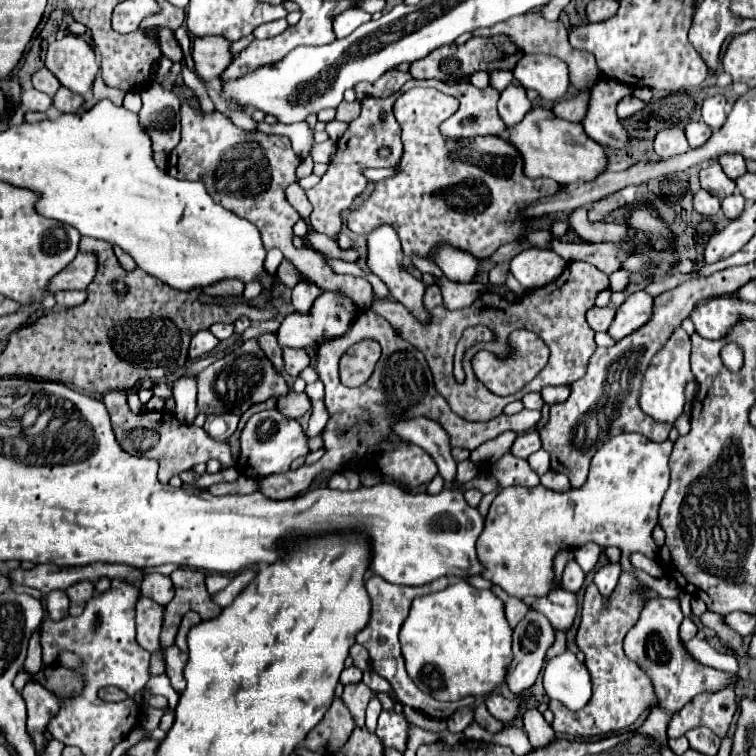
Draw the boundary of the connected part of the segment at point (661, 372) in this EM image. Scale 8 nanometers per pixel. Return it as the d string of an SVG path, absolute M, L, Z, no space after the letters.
M678 328L674 336L670 336L668 344L652 358L652 364L648 366L644 374L644 384L642 384L642 396L640 396L640 406L642 410L652 416L658 422L674 424L684 408L684 384L694 380L692 370L690 370L690 336Z

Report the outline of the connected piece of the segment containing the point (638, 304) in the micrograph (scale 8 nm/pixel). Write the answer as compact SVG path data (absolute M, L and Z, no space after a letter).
M634 292L616 310L616 318L608 328L608 334L614 340L622 340L624 336L640 328L640 324L646 324L650 314L652 314L652 296L648 296L646 292Z

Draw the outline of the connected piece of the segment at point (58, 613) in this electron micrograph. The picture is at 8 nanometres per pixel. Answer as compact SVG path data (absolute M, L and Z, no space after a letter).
M50 592L48 598L46 598L46 610L48 610L48 616L52 620L60 620L68 614L68 596L66 592Z

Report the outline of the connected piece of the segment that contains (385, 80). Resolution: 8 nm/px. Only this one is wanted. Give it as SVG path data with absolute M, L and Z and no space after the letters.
M388 70L386 74L382 74L376 82L360 82L354 86L356 92L356 100L362 102L362 98L372 96L372 98L388 98L390 94L398 92L411 76L408 72L400 72L400 70Z

